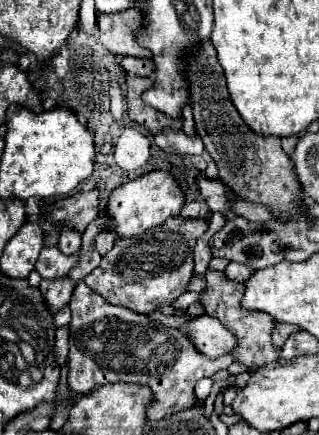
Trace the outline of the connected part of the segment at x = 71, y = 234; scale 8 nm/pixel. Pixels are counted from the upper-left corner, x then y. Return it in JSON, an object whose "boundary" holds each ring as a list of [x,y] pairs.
{"boundary":[[[64,229],[64,231],[60,231],[58,249],[60,249],[64,255],[74,255],[74,253],[78,253],[78,249],[80,249],[80,233],[76,233],[74,229]]]}

